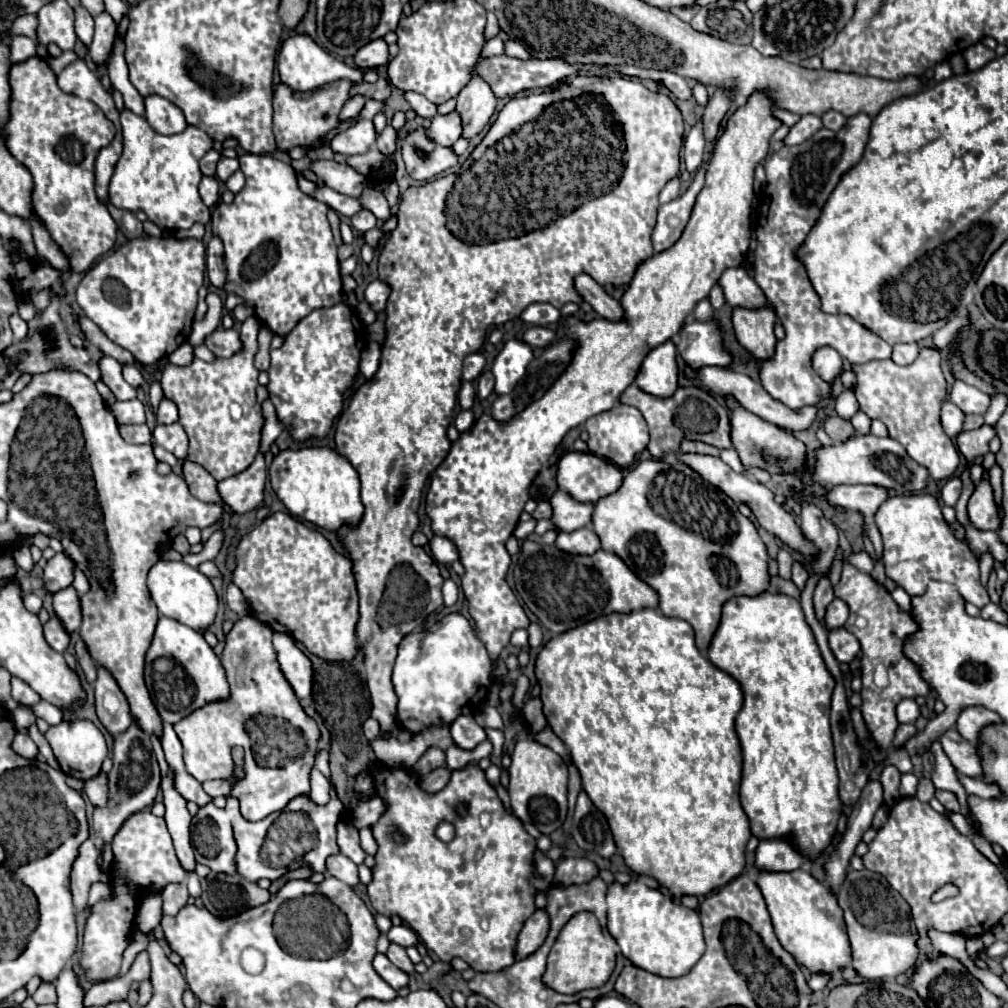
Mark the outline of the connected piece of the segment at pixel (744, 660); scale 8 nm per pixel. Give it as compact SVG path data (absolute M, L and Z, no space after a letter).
M766 591L754 599L734 597L722 609L720 627L708 649L710 661L732 675L744 693L744 705L736 717L736 733L744 753L740 801L758 839L786 839L796 851L816 861L832 843L842 803L838 799L838 773L830 733L830 697L834 679L828 673L820 649L808 627L802 607L794 597Z

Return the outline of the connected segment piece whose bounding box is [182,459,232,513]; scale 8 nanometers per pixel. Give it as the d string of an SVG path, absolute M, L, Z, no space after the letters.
M190 459L184 461L182 465L182 477L184 481L188 483L190 487L190 493L194 497L198 497L200 501L206 501L206 503L220 503L226 513L232 513L230 507L226 507L222 503L222 499L218 499L218 491L216 491L216 479L198 463L192 463Z

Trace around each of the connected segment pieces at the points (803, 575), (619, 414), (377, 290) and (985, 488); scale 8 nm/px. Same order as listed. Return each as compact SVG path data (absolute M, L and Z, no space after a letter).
M796 561L792 567L792 581L796 583L796 587L804 589L804 583L808 577L810 577L810 569L802 561Z
M616 403L610 411L604 411L604 413L598 413L594 417L590 417L586 423L584 423L590 439L588 439L588 447L594 455L618 465L618 467L628 467L634 463L636 455L640 455L648 441L650 441L650 433L648 433L648 425L642 417L642 413L636 409L636 407L630 407L630 405L622 405L622 403Z
M376 279L366 287L366 301L372 305L374 311L384 311L386 301L390 297L390 285Z
M984 471L982 479L976 483L976 489L968 501L968 517L976 529L992 529L1000 527L998 507L994 503L994 491L990 485L990 475Z

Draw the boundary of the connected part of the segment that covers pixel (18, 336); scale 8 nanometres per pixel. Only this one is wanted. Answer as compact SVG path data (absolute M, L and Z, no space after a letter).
M14 313L14 315L10 317L10 327L12 327L12 331L14 331L14 339L16 339L16 341L22 341L22 339L26 337L26 333L28 333L28 325L26 325L26 321L20 319L18 313Z

